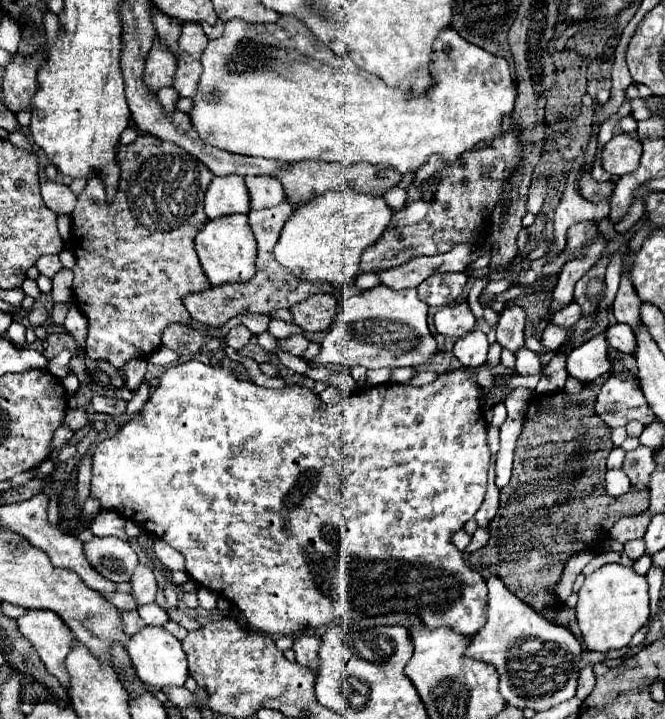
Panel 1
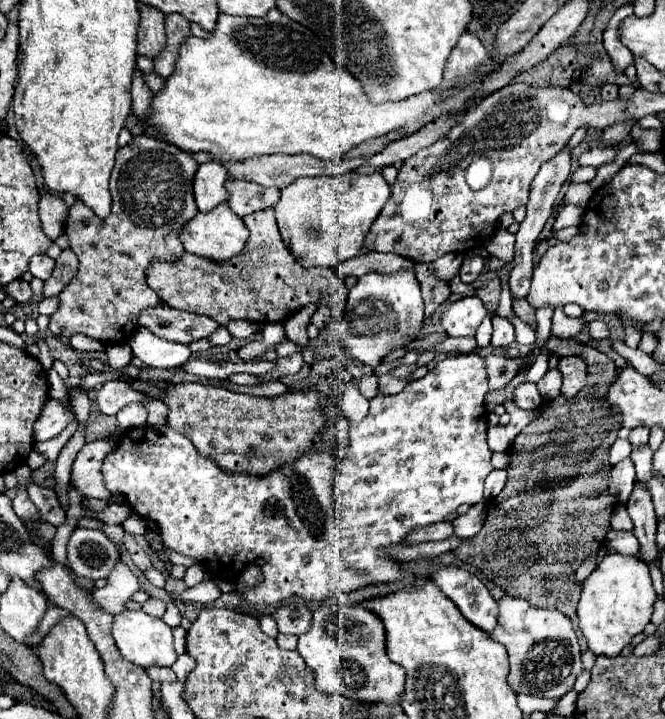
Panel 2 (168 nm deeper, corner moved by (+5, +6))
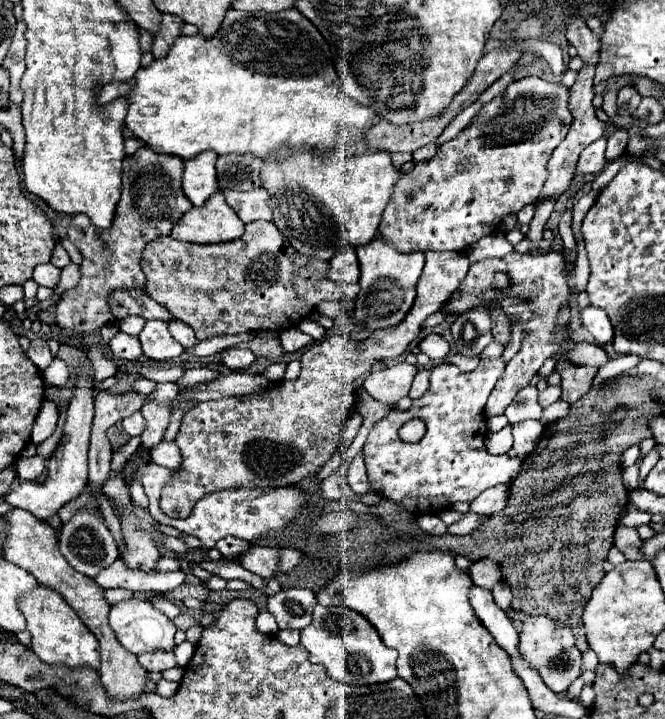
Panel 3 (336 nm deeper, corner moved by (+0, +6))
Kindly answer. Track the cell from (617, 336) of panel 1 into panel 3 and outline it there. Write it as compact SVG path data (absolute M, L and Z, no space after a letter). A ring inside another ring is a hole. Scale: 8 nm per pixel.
M587 306L585 310L581 310L581 320L583 320L583 326L593 334L597 344L603 346L603 344L613 340L611 320L609 320L609 316L601 308Z

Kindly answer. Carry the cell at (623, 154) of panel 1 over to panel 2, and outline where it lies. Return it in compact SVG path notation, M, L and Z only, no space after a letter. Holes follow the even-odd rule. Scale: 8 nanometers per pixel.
M606 146L606 148L588 148L588 150L584 150L582 152L582 156L580 156L580 166L600 166L600 164L604 164L604 162L610 162L614 156L616 156L616 148L612 148L612 146Z

